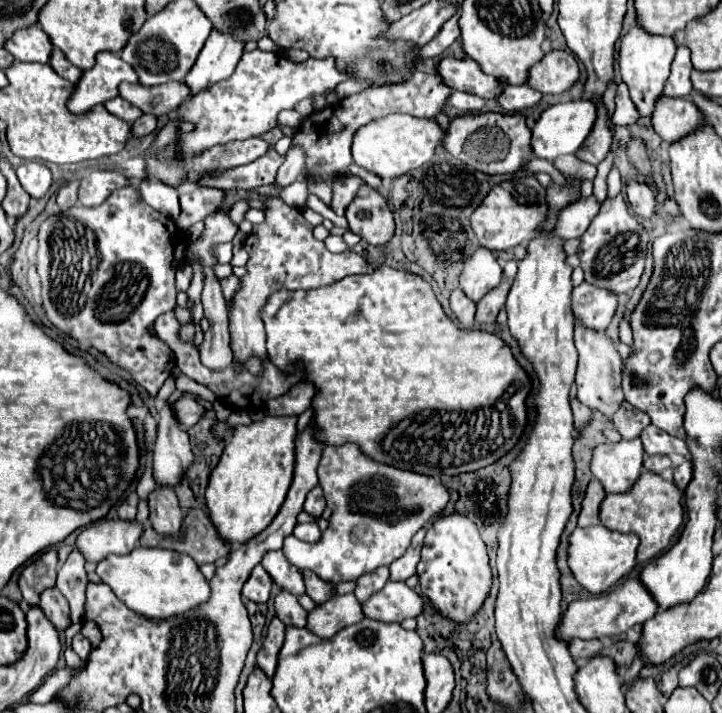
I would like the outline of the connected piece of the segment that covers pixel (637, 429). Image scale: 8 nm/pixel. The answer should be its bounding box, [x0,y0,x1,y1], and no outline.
[612,403,650,439]

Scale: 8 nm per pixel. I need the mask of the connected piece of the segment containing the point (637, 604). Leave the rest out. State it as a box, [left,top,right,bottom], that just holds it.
[558,579,658,639]

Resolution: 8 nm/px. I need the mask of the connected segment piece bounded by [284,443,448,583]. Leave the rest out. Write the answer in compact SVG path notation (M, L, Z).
M350 443L342 447L324 447L318 477L326 505L332 509L328 527L316 543L306 543L288 535L284 541L284 555L296 567L314 571L328 583L356 581L360 575L400 559L414 533L426 521L440 515L448 503L448 489L440 479L362 459L358 447Z

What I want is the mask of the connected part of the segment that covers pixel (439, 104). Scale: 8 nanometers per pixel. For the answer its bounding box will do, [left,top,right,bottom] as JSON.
[292,71,450,183]

